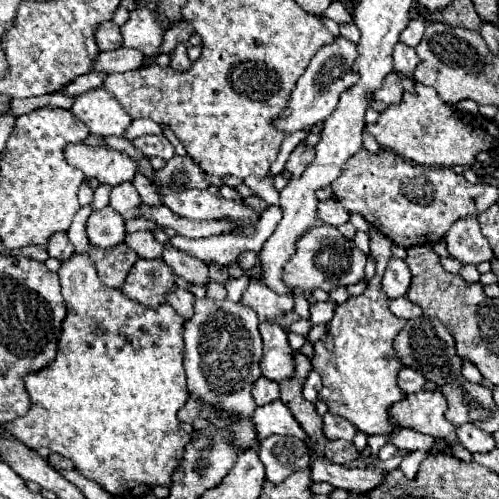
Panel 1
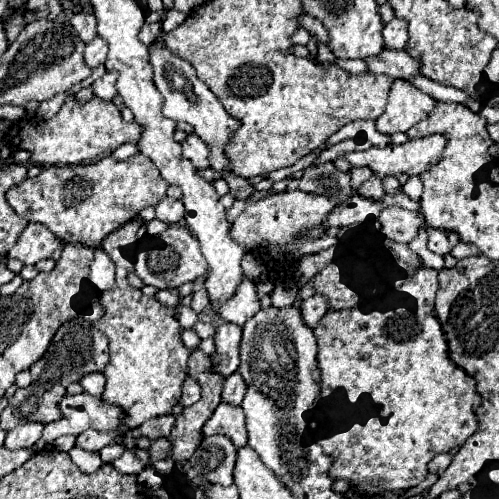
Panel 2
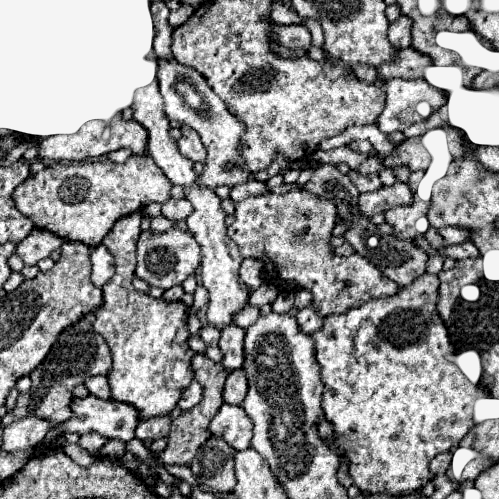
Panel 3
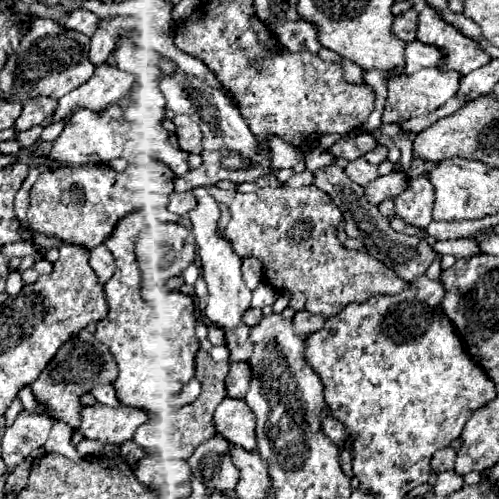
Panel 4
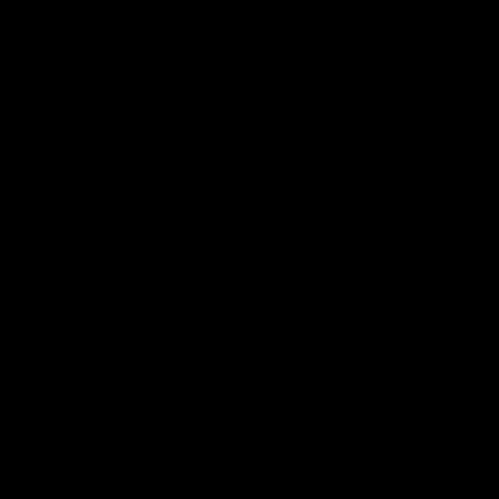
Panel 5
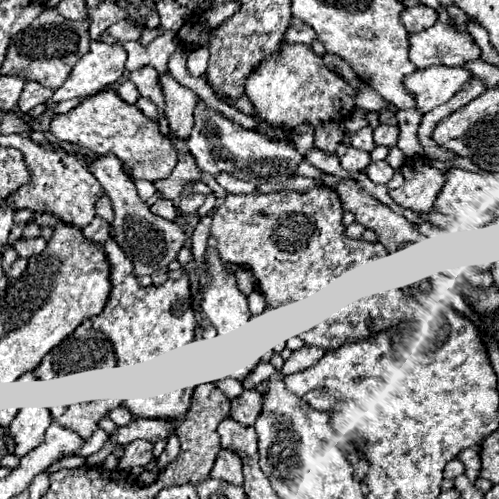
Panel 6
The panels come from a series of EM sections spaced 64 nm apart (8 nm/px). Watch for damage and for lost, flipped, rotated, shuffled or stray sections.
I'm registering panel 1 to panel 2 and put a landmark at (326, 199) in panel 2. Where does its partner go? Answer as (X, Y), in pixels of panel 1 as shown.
(172, 199)

